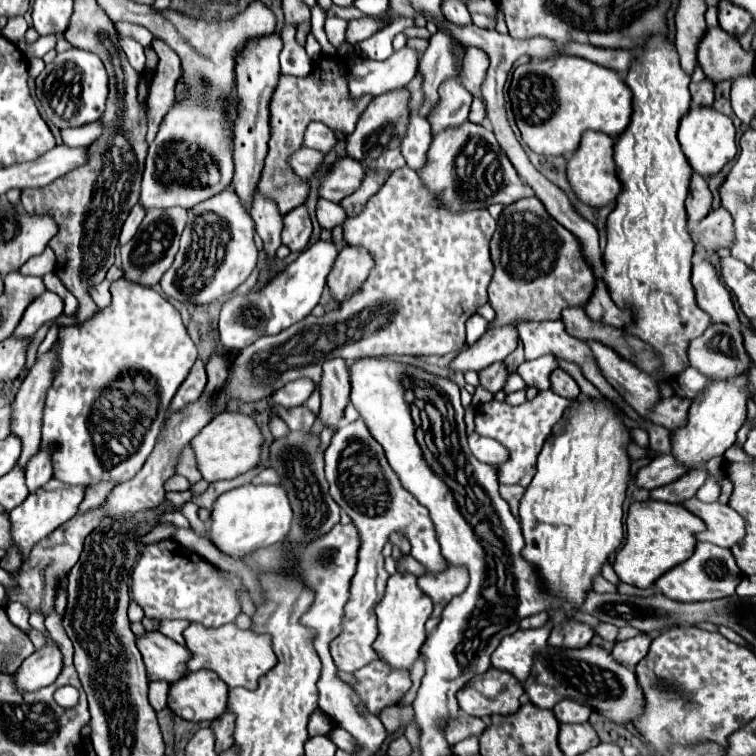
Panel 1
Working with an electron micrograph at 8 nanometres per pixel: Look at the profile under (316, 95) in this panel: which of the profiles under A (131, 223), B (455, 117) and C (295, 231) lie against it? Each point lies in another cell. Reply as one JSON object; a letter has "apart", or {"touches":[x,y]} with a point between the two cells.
{"A":"apart","B":"apart","C":{"touches":[293,208]}}

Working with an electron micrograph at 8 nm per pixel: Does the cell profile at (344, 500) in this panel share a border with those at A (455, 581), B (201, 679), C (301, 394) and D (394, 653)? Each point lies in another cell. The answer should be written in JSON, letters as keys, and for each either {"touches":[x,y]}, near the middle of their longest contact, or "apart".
{"A":{"touches":[435,572]},"B":"apart","C":"apart","D":{"touches":[376,619]}}

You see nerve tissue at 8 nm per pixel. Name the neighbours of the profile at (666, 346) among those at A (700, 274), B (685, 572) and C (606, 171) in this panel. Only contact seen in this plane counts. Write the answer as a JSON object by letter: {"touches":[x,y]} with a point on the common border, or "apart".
{"A":{"touches":[695,296]},"B":"apart","C":{"touches":[615,173]}}

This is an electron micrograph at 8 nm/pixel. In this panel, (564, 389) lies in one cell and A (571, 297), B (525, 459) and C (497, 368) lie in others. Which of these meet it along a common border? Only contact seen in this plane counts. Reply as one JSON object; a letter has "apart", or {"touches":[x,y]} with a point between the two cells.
{"A":"apart","B":{"touches":[560,395]},"C":"apart"}

